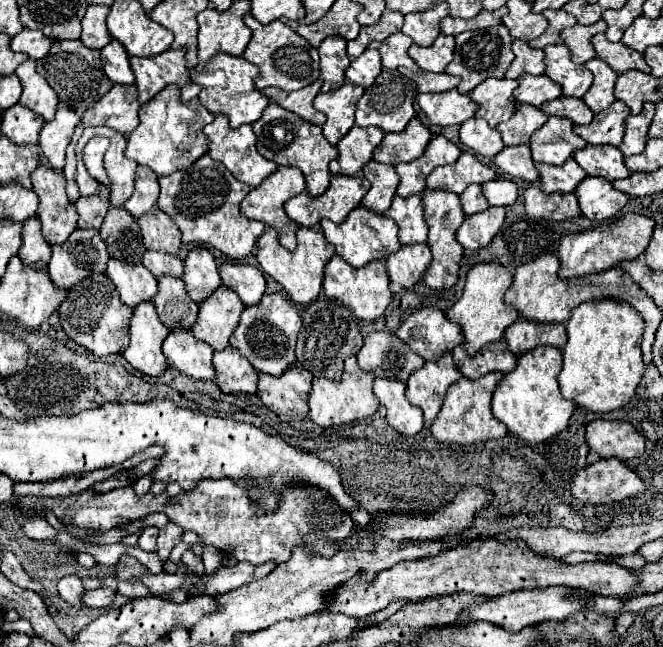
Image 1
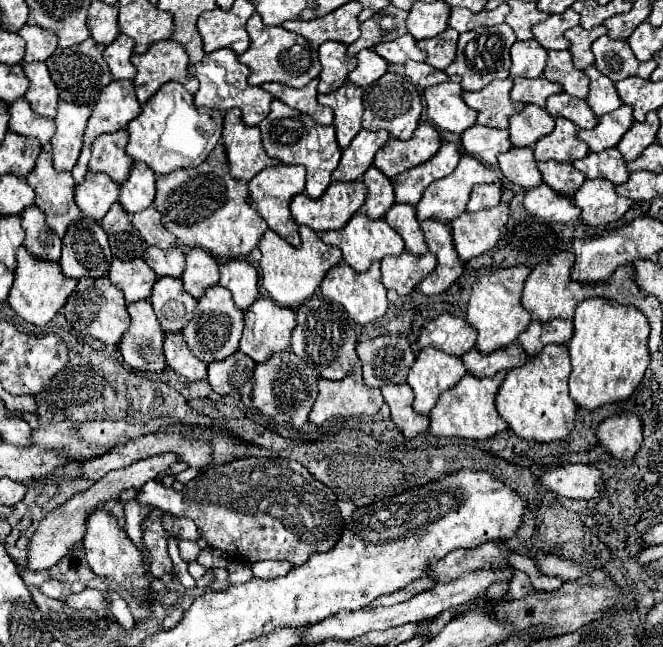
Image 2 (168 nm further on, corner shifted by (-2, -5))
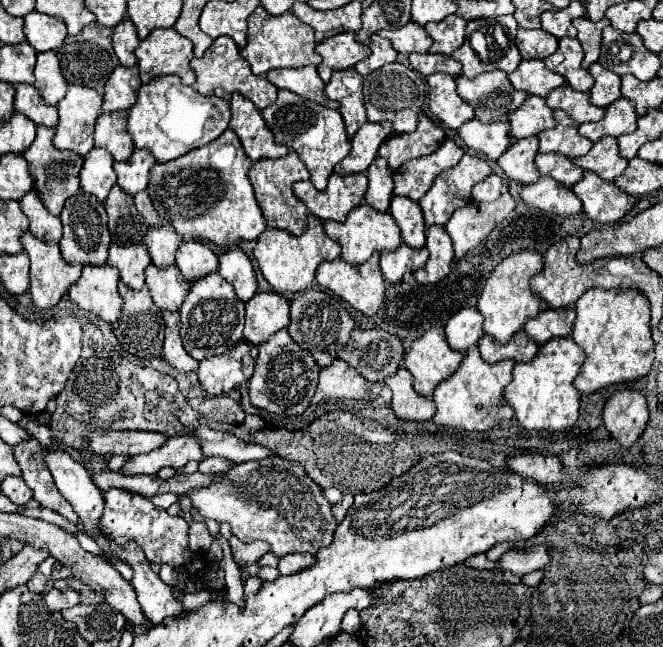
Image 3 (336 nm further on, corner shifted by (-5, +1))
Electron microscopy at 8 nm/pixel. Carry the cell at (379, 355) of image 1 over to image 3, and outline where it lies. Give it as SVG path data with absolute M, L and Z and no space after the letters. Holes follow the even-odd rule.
M355 329L351 333L349 343L343 349L339 349L337 355L339 355L339 359L353 365L357 369L357 373L363 375L367 381L385 381L387 377L391 377L399 369L399 365L403 361L403 355L405 355L405 349L403 349L401 339L387 333L387 331L377 331L377 329L361 331L361 329Z

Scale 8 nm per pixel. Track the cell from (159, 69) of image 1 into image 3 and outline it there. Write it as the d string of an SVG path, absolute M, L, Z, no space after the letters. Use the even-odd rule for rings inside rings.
M175 29L151 31L135 49L143 85L161 75L179 75L185 85L193 85L195 73L189 65L193 59L193 45Z

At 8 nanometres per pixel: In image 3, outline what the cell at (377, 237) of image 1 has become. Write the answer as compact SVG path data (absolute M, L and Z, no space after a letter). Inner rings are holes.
M363 203L353 213L349 213L345 223L339 221L325 221L325 233L341 245L341 257L347 263L365 263L373 251L395 251L401 245L401 229L397 227L395 219L389 213L379 213L371 205Z

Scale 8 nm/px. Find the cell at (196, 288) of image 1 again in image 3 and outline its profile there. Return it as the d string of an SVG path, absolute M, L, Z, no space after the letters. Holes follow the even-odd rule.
M185 241L181 245L181 249L177 251L175 265L183 273L183 277L191 283L217 271L217 267L219 267L217 255L209 249L209 245L197 243L197 241Z

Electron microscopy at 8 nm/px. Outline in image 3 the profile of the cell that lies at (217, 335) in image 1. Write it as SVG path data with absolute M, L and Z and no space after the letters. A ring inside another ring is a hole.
M211 273L191 283L189 297L181 305L181 339L183 347L197 361L213 355L223 355L243 339L245 327L245 303L235 295L233 285L219 273Z

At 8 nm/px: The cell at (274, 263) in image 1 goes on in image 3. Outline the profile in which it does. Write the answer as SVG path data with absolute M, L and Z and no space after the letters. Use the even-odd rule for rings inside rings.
M307 215L307 231L303 235L295 237L287 231L267 229L265 233L261 233L261 237L253 249L253 255L259 263L263 277L277 293L303 293L313 285L319 263L323 263L327 259L337 259L341 255L341 245L337 245L335 241L331 241L325 235L321 219Z

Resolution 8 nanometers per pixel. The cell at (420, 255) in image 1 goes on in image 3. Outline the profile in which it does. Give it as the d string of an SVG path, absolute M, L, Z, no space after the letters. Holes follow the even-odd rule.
M403 243L397 251L381 251L381 271L385 281L391 285L401 283L405 273L413 273L421 269L429 259L429 251L425 247L413 249Z

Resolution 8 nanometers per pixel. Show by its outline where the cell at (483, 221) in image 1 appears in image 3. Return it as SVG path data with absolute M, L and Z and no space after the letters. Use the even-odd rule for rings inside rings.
M503 193L493 203L469 203L457 209L445 225L453 239L455 259L461 259L469 249L477 247L487 235L515 209L515 201L509 193Z

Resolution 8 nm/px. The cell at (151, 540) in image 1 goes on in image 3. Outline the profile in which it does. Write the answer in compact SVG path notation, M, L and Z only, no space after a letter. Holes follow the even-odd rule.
M123 489L105 491L105 513L101 517L101 531L107 537L117 541L117 545L125 543L127 539L137 541L143 547L147 559L159 565L167 563L171 567L179 567L179 565L187 565L195 557L195 577L201 577L205 569L205 561L197 553L189 551L187 529L189 525L183 517L171 517L165 509L155 507L147 497L125 493Z

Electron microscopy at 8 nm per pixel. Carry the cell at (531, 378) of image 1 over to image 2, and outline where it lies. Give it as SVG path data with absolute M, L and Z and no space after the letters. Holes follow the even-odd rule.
M546 345L526 365L508 371L496 395L496 411L510 425L510 429L522 439L534 439L544 443L566 439L568 433L574 429L574 417L576 417L576 403L568 395L570 371L572 365L568 349L564 345Z

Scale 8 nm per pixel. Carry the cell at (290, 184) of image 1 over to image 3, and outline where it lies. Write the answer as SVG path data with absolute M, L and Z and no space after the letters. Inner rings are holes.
M289 151L281 159L261 159L257 161L249 171L249 181L255 191L255 199L259 201L263 209L263 217L267 221L267 227L289 231L291 235L303 235L307 229L307 209L297 197L293 195L293 183L295 181L307 181L309 171L305 163L299 159L295 151Z

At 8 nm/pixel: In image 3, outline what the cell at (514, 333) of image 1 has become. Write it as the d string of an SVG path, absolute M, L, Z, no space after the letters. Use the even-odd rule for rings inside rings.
M543 309L533 321L525 323L525 333L537 343L543 345L555 337L569 337L575 323L575 311L567 309Z

